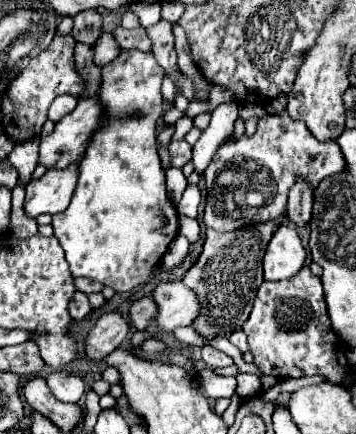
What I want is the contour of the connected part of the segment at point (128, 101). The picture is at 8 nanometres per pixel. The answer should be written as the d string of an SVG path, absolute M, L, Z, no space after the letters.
M123 50L111 64L101 68L99 98L105 106L105 122L93 134L91 144L79 164L79 182L73 200L65 212L53 216L53 230L59 238L73 278L87 276L113 288L115 292L133 292L153 278L153 268L177 236L177 208L167 198L165 172L157 154L155 124L161 118L161 82L165 72L155 62L153 52Z

